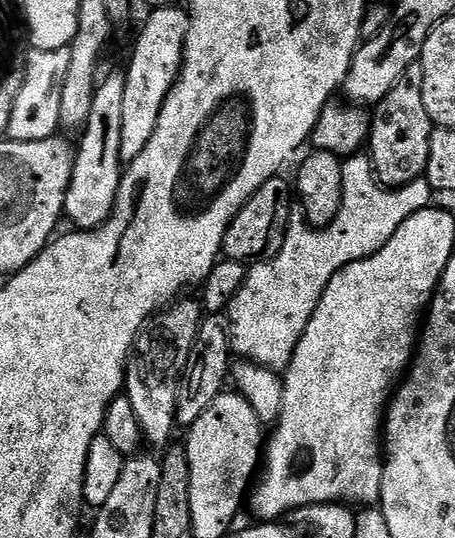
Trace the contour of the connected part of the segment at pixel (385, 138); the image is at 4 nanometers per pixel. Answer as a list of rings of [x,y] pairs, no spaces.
[[[421,64],[413,65],[404,71],[400,83],[384,95],[372,113],[368,156],[374,163],[378,180],[387,187],[397,187],[425,178],[435,128],[424,107],[424,71]]]

